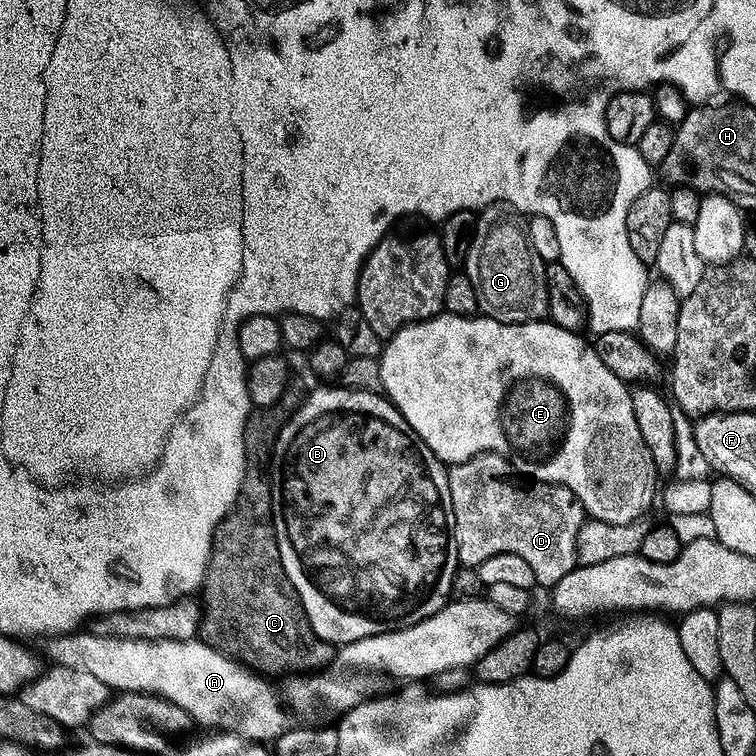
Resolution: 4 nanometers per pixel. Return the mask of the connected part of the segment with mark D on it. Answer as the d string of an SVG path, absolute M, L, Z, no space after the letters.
M484 452L481 456L451 465L448 468L448 481L461 565L478 566L486 562L486 558L494 558L494 554L518 554L518 558L523 558L530 570L534 570L534 578L540 586L557 584L566 578L566 574L570 574L572 568L577 567L576 547L586 513L582 502L578 502L576 495L565 484L525 482L514 475L514 469L505 456L493 452Z

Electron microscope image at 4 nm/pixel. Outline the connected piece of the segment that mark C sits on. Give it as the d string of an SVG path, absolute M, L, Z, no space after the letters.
M293 375L282 398L278 398L274 406L253 411L249 415L244 427L244 481L240 493L236 495L236 503L216 525L212 535L212 552L208 555L208 567L202 585L204 600L202 599L200 632L203 639L213 648L218 648L233 658L239 658L247 667L272 678L281 674L311 674L323 670L336 656L336 648L318 638L318 634L314 634L310 618L302 606L302 598L298 598L298 590L294 590L294 582L290 582L282 566L272 513L272 451L288 417L299 408L309 391L310 384L302 377Z

